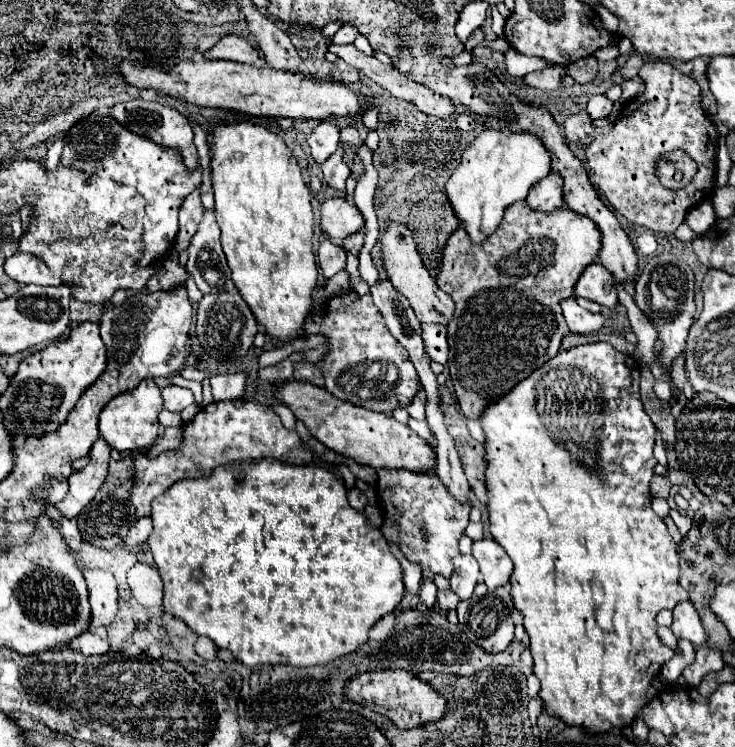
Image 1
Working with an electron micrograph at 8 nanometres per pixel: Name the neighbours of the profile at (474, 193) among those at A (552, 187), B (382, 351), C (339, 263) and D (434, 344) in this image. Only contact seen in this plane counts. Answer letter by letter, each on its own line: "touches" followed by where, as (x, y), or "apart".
A: touches (536, 183)
B: apart
C: apart
D: apart

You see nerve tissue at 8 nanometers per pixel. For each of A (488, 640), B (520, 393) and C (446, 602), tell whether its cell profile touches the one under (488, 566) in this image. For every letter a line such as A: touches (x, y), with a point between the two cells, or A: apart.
A: touches (488, 587)
B: touches (505, 553)
C: apart

